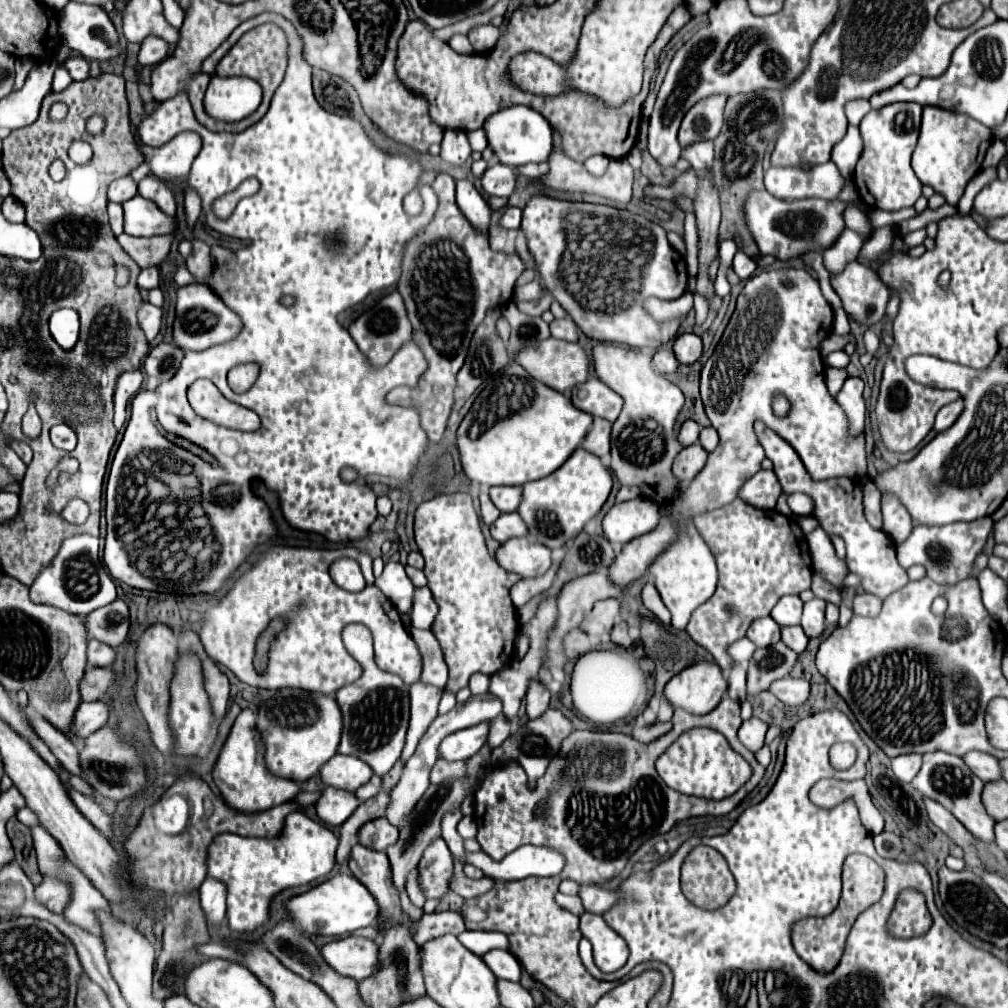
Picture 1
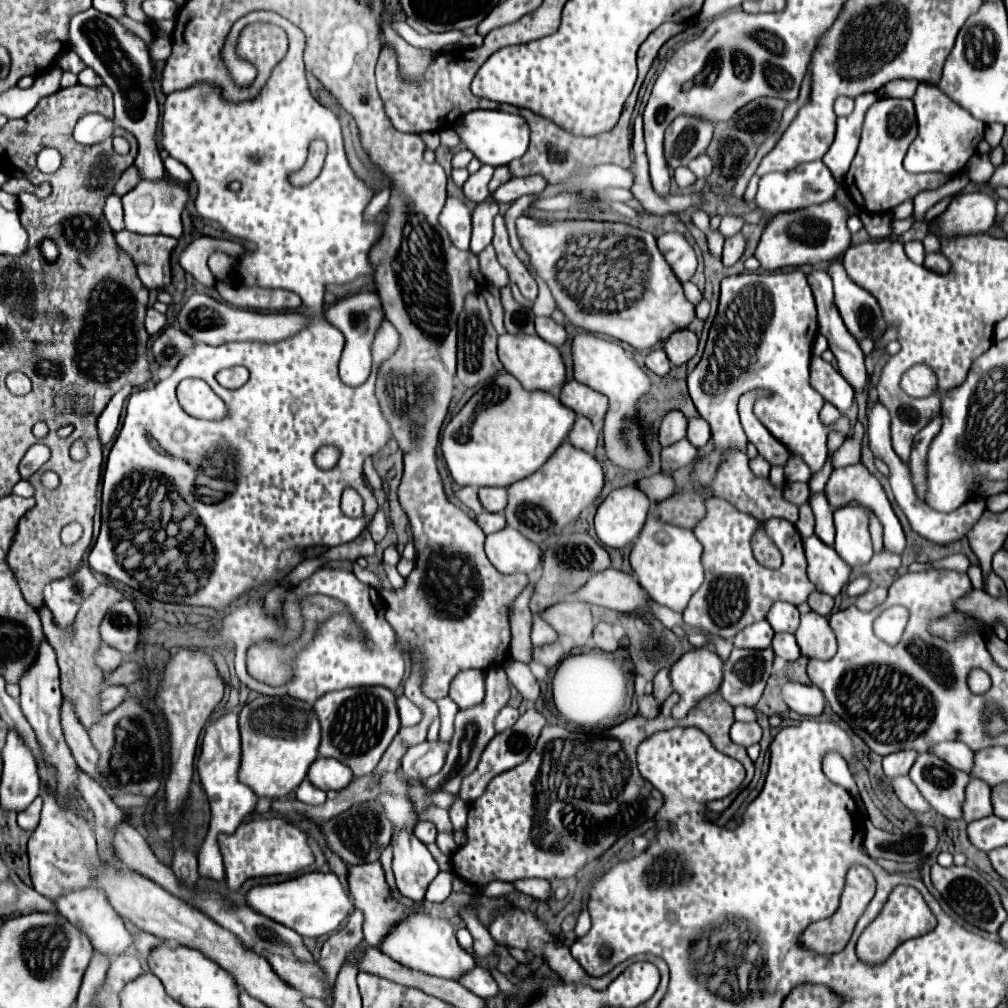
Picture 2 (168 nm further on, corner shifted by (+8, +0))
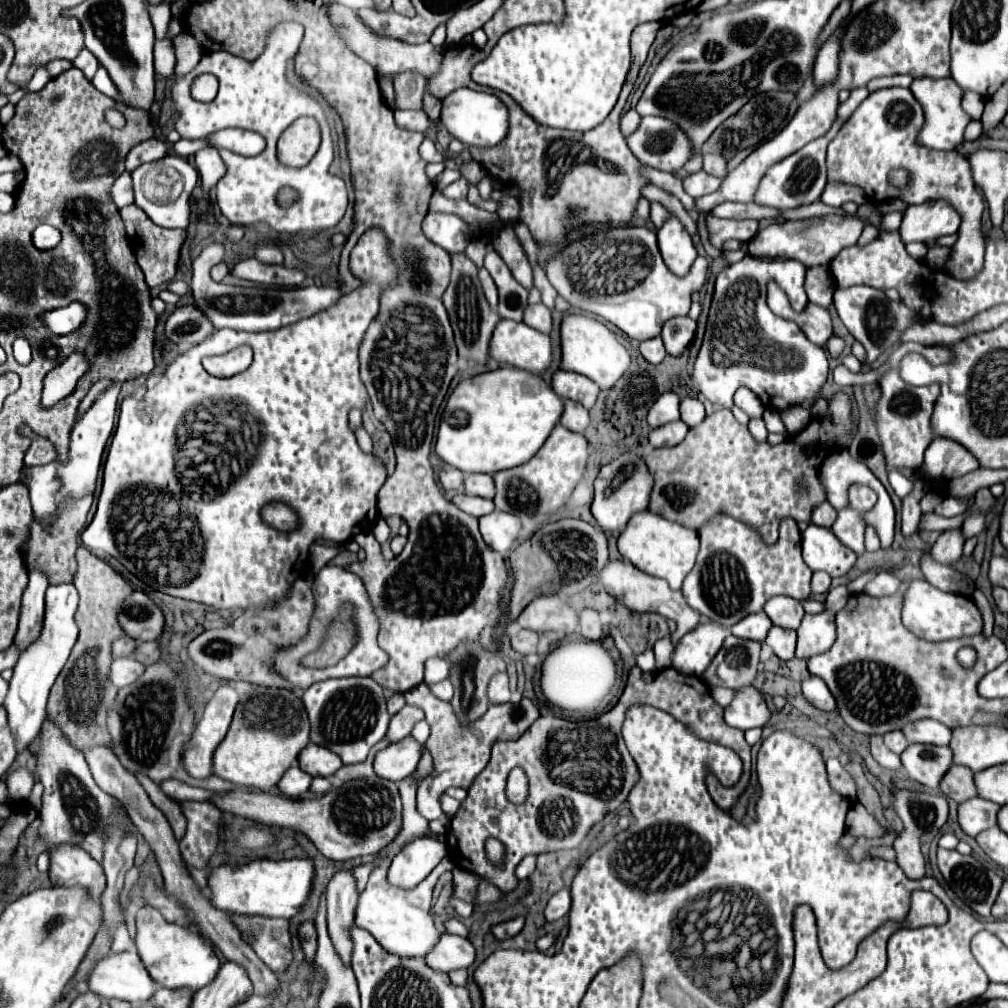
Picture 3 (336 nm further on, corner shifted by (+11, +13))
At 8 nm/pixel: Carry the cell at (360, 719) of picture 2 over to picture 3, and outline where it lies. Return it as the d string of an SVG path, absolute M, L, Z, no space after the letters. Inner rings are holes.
M343 677L315 683L305 691L303 703L311 721L311 741L337 753L345 765L365 761L369 749L385 737L391 719L385 691L373 677Z

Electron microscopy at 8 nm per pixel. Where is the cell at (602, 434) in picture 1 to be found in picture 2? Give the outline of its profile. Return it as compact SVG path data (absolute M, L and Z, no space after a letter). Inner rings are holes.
M578 416L578 420L574 422L574 432L570 432L570 444L588 454L594 454L598 444L598 432L592 422L586 420L586 416Z

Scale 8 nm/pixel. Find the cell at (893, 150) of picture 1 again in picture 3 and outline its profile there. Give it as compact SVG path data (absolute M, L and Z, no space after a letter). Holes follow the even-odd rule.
M891 87L869 93L869 97L857 107L855 115L841 127L827 149L827 173L829 181L843 181L857 185L865 191L867 199L873 203L901 199L909 205L925 203L929 199L947 199L959 207L963 215L961 231L957 243L951 247L951 255L945 263L945 271L959 279L969 279L983 267L983 233L981 233L981 213L983 197L977 193L971 179L971 167L967 157L961 153L929 151L915 143L919 127L923 125L923 109L909 89ZM893 169L909 171L909 183L905 189L895 187L889 181Z

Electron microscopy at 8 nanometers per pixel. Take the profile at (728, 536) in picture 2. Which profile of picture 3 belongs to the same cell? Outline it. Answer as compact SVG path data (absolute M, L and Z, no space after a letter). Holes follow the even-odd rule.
M717 513L709 521L699 527L701 549L697 555L697 563L693 571L683 581L683 597L689 607L705 615L709 621L715 621L723 627L735 625L745 615L761 611L765 601L773 595L787 595L793 599L807 599L809 597L809 583L811 583L811 569L801 559L801 531L793 519L781 519L779 523L779 541L771 547L761 543L759 535L751 531L745 523L739 523L727 513Z

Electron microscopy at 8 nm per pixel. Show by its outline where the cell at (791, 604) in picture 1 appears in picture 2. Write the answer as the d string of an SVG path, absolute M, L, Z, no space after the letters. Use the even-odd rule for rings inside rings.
M778 602L770 608L766 620L770 622L774 632L796 632L800 624L800 612L794 604Z

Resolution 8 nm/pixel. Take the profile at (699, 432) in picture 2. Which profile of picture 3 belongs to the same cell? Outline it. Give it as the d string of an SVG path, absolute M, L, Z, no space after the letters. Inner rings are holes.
M685 397L681 399L681 421L687 427L695 427L705 419L705 407L699 399L693 397Z

